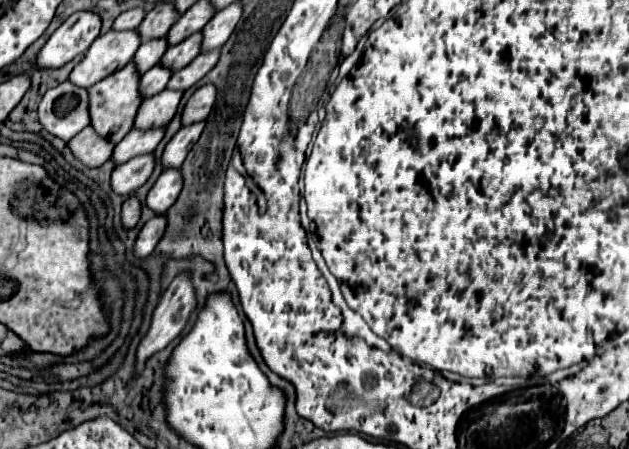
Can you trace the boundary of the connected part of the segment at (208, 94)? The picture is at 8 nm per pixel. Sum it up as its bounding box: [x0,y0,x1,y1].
[181,85,215,127]

